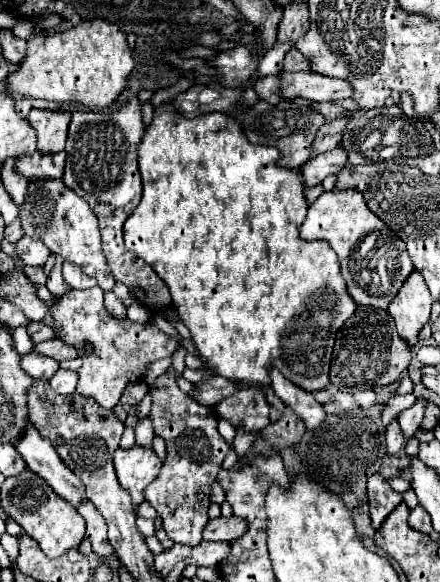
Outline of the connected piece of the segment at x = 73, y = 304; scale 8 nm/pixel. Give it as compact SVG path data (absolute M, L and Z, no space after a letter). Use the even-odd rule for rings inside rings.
M64 261L62 267L64 281L72 287L66 295L60 297L56 305L50 307L50 315L54 319L52 329L58 339L78 349L78 357L84 361L78 373L78 387L76 391L84 397L94 399L100 407L114 409L122 391L130 383L138 383L144 379L144 373L150 363L170 357L178 349L178 339L160 331L152 321L148 323L134 323L130 319L116 319L112 317L102 301L102 289L96 287L96 279L82 273L80 267ZM86 289L86 291L76 291ZM90 343L92 351L86 351L84 345Z

